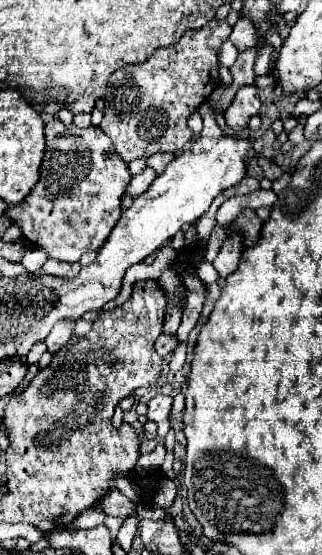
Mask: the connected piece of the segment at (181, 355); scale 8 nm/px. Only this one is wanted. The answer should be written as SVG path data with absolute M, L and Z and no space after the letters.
M178 337L178 345L180 347L176 347L174 349L174 353L172 353L172 357L170 357L170 371L172 373L176 373L176 371L180 371L182 369L182 365L184 365L184 361L186 361L186 343L188 339L182 339L182 337Z

